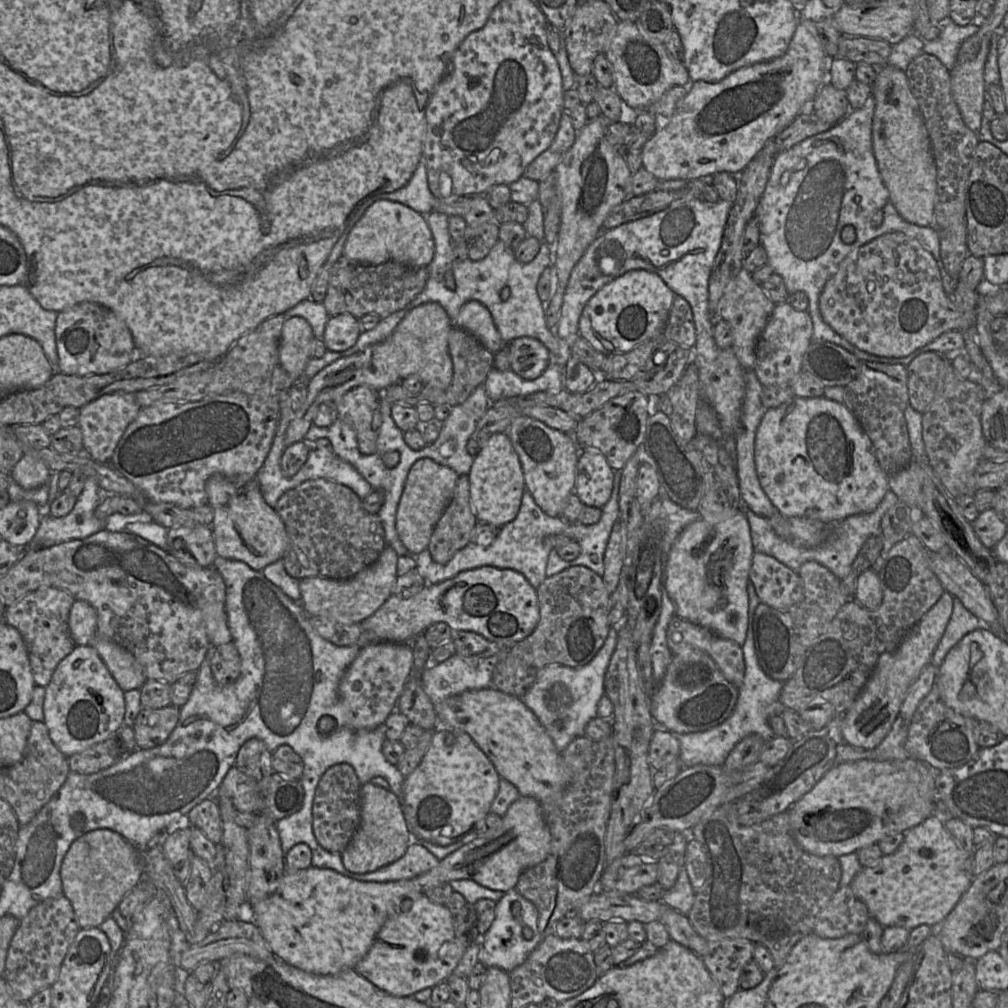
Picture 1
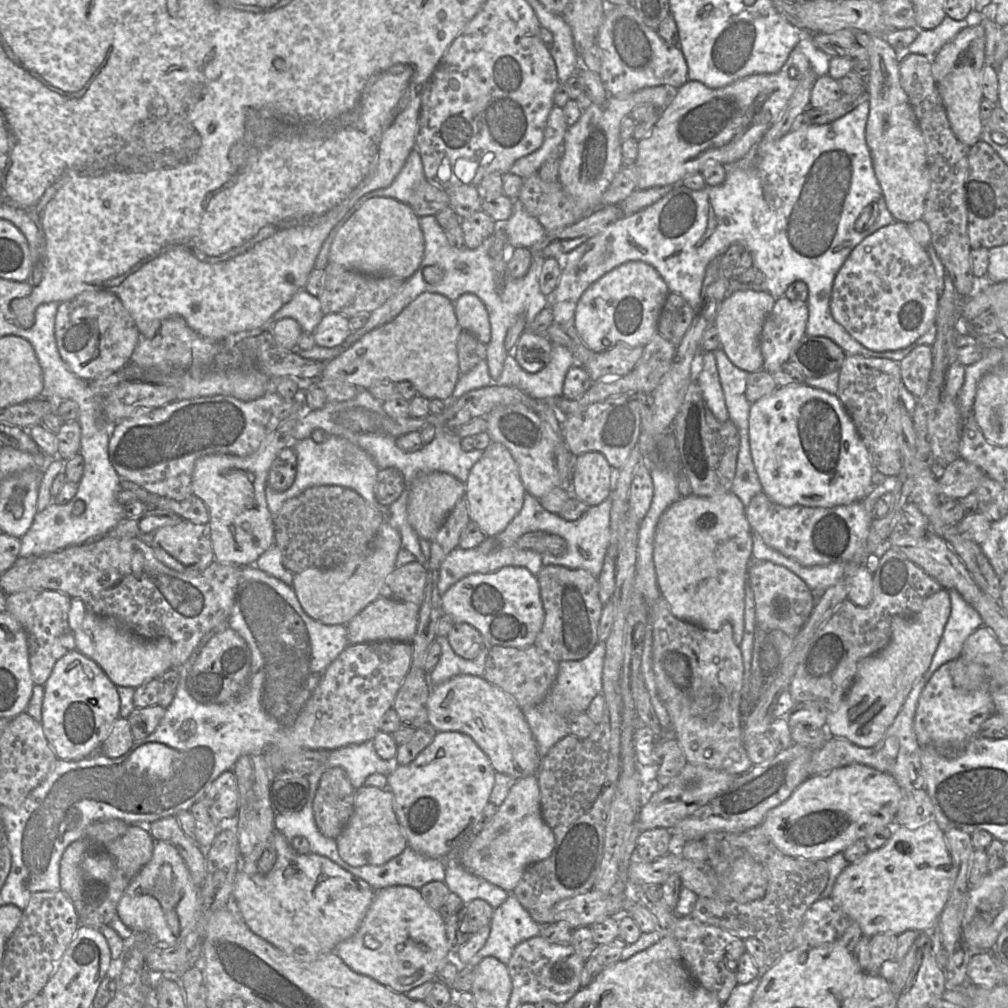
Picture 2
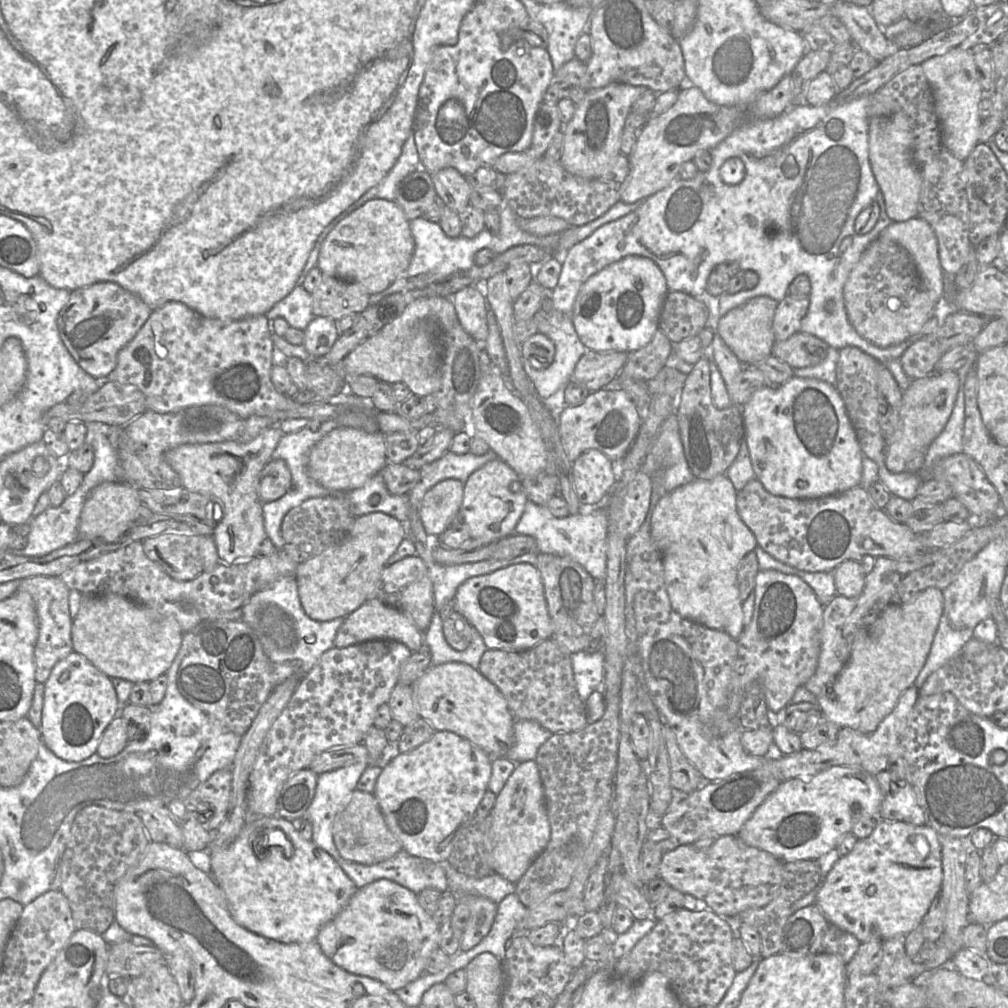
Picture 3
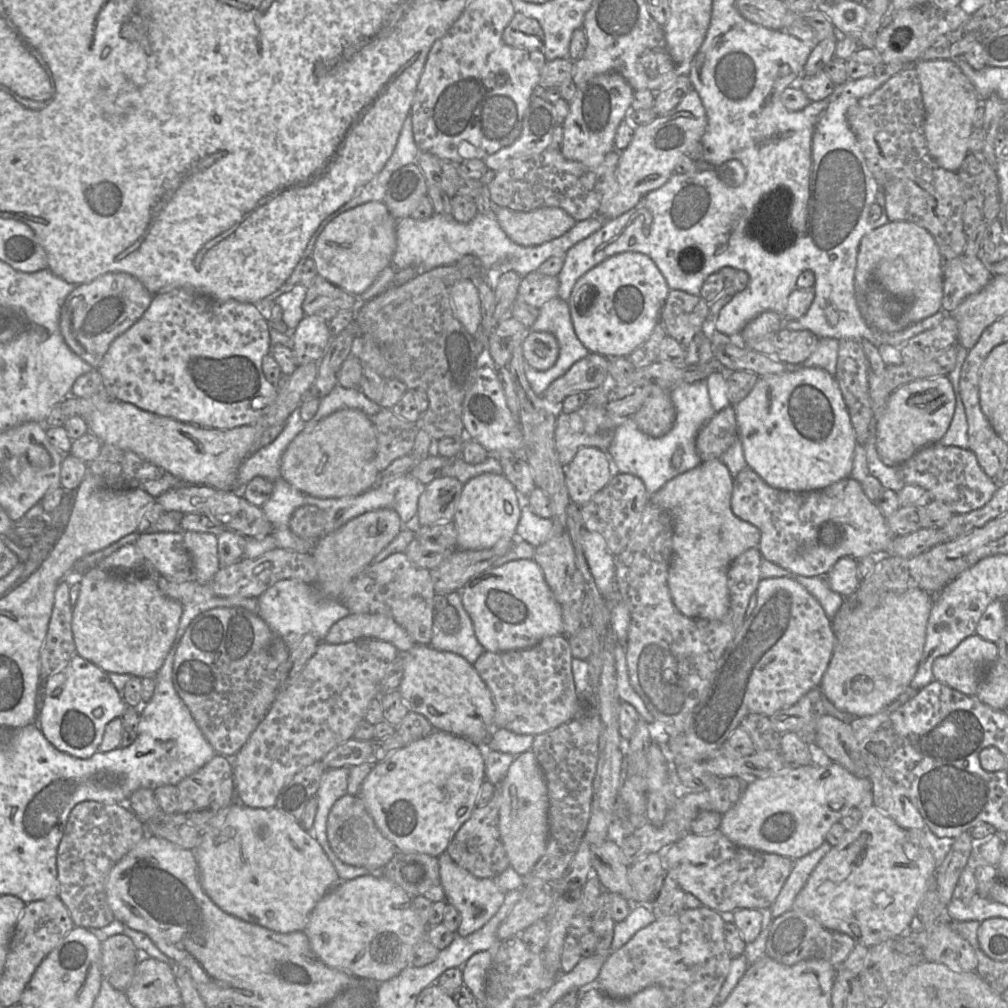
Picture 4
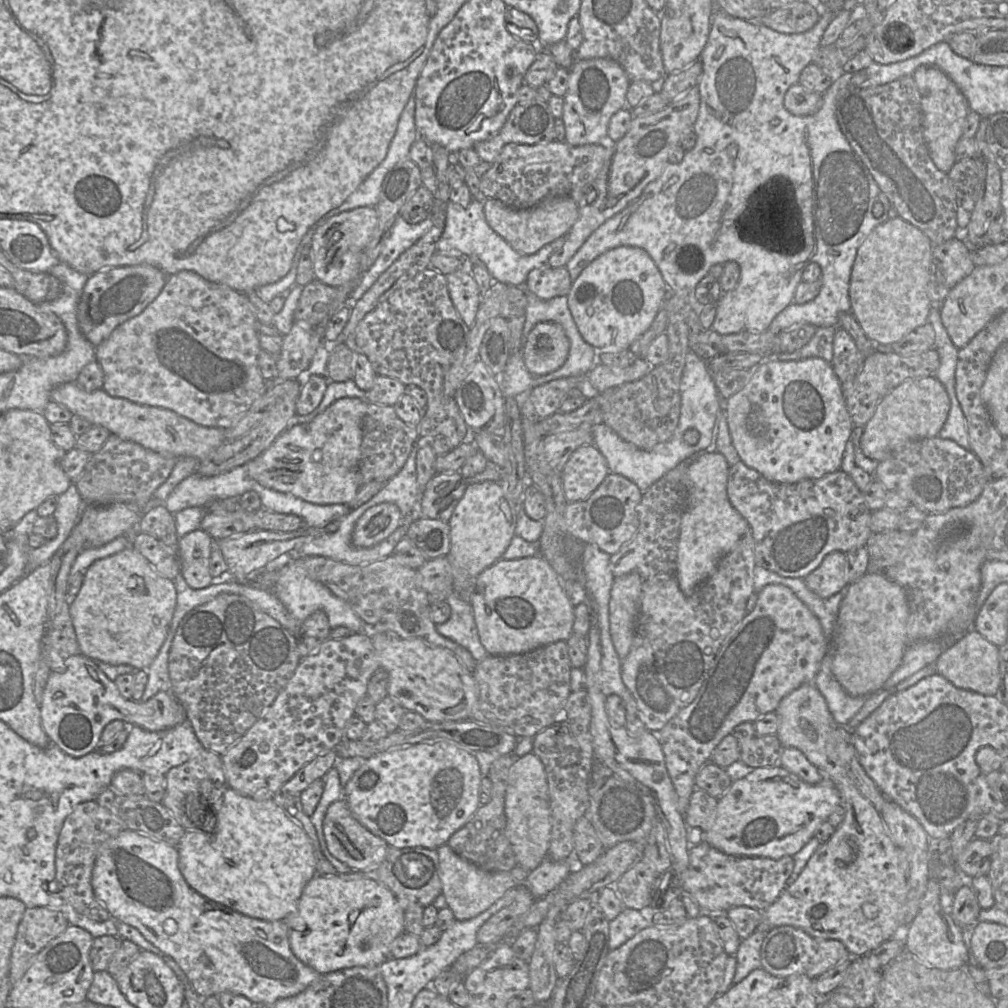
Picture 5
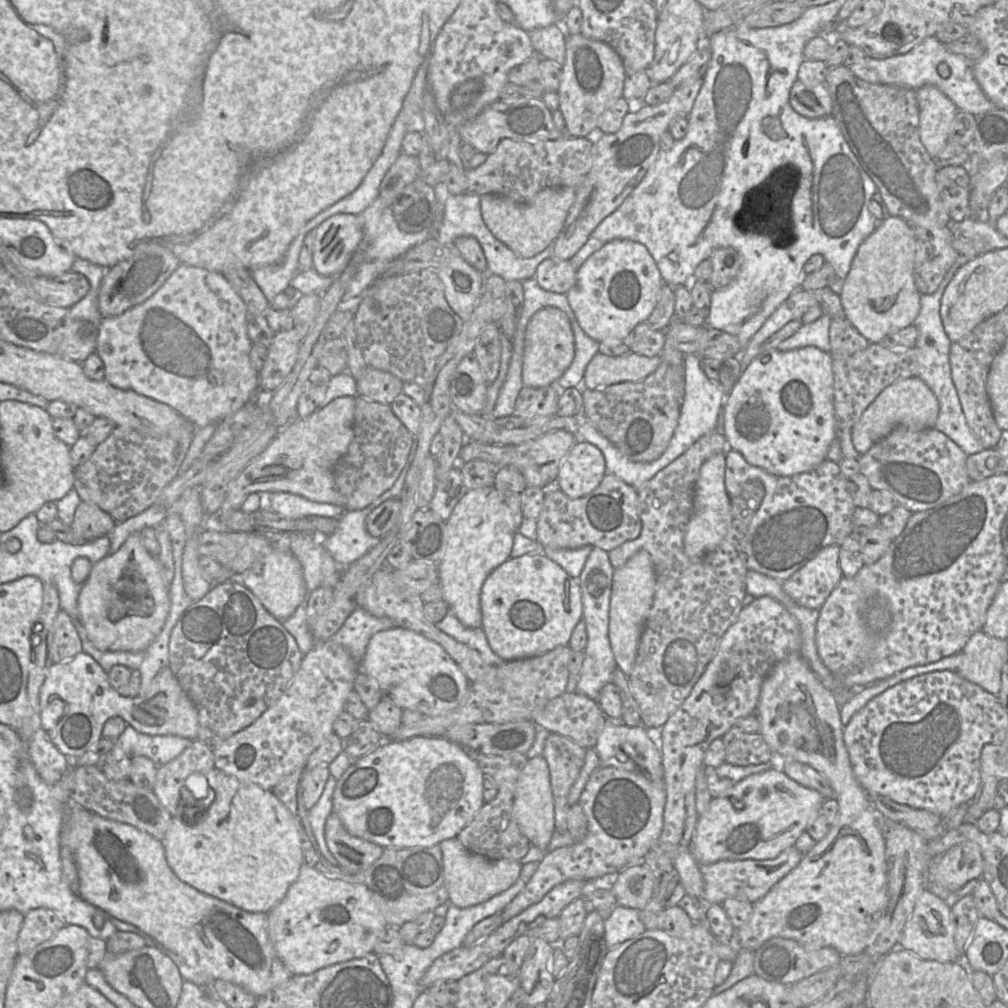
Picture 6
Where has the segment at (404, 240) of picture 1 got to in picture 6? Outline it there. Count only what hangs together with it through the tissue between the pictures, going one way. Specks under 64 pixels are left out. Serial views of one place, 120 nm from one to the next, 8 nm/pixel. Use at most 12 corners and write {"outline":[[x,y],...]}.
{"outline":[[359,215],[315,228],[313,268],[337,277],[363,239]]}

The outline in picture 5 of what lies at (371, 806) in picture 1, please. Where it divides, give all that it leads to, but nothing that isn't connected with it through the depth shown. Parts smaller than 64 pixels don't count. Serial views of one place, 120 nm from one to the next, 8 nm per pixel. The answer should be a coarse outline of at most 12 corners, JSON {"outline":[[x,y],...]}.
{"outline":[[328,807],[329,852],[353,871],[380,865],[390,847],[354,817]]}

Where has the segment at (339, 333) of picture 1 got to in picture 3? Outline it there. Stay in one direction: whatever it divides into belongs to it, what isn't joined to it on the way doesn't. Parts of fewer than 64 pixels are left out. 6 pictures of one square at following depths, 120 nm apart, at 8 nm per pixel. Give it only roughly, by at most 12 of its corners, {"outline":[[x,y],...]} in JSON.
{"outline":[[315,316],[304,330],[312,358],[327,354],[340,335],[335,321]]}

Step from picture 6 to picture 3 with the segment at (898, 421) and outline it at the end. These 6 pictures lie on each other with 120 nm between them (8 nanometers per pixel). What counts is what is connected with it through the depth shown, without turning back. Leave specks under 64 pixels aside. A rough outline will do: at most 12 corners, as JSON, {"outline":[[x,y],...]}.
{"outline":[[954,371],[910,381],[885,465],[905,471],[944,429],[957,398]]}

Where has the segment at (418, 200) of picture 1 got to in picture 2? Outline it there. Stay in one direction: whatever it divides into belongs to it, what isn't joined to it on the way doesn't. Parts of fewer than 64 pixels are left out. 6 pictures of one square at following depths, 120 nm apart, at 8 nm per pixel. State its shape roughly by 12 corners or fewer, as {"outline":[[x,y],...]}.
{"outline":[[413,148],[392,184],[362,196],[344,218],[374,197],[408,204],[426,177]]}

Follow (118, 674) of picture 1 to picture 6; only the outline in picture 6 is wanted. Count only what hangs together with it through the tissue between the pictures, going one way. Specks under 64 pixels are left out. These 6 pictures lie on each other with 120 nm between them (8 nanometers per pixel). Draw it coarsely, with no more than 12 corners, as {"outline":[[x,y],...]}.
{"outline":[[139,534],[91,568],[78,613],[101,651],[145,651],[169,586]]}

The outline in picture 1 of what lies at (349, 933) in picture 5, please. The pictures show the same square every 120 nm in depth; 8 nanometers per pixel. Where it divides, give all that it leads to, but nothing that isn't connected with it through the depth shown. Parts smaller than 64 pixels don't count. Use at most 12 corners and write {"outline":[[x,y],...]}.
{"outline":[[404,899],[354,970],[412,997],[467,947],[447,906]]}

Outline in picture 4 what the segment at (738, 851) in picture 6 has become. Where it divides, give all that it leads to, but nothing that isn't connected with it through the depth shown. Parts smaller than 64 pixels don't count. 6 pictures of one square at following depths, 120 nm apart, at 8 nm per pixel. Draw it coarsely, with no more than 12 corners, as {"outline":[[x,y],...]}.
{"outline":[[837,763],[749,782],[721,816],[734,844],[792,860],[872,785]]}

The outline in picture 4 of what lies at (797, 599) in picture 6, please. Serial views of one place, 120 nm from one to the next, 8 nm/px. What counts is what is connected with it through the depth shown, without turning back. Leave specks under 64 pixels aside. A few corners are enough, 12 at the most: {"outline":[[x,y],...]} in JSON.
{"outline":[[841,557],[825,576],[844,598],[861,581],[857,561]]}

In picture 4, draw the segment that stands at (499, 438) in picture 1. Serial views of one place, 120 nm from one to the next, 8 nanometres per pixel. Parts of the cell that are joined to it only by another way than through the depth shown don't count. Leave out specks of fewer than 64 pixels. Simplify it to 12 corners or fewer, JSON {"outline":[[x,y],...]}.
{"outline":[[503,474],[463,485],[457,548],[516,539],[521,509]]}

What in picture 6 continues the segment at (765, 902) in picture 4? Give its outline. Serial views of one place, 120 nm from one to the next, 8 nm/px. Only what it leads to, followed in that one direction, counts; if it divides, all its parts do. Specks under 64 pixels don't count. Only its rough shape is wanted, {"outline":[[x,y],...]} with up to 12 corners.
{"outline":[[794,845],[773,859],[699,865],[703,902],[754,903],[800,863]]}

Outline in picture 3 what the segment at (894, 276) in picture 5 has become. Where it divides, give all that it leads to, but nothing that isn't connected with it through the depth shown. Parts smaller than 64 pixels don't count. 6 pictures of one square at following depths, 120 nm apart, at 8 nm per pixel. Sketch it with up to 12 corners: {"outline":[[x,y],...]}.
{"outline":[[920,217],[892,222],[877,238],[908,252],[930,298],[942,304],[937,239]]}

